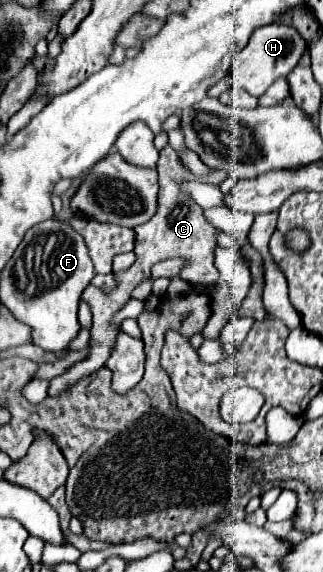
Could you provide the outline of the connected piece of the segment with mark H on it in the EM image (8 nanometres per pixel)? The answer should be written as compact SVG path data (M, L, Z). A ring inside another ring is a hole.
M267 24L263 28L257 28L249 44L235 54L233 64L231 64L231 74L233 74L233 86L245 88L251 96L261 96L277 78L287 78L287 74L297 66L301 60L303 52L307 50L307 42L301 38L301 34L287 24Z

